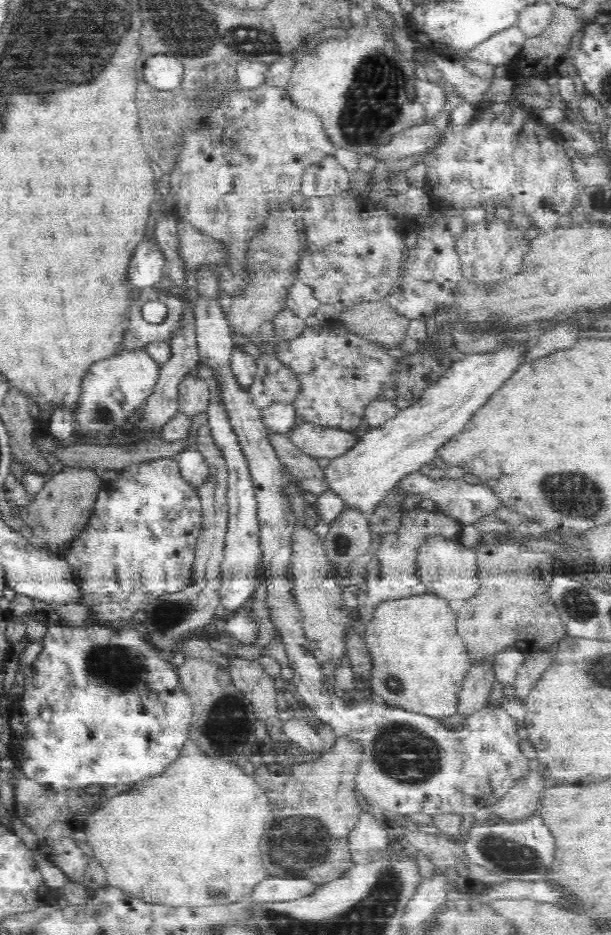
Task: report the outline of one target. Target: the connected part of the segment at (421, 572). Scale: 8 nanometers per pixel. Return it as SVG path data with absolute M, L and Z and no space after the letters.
M426 534L416 546L416 574L430 592L450 598L470 598L476 594L475 549L464 546L458 539L442 534Z

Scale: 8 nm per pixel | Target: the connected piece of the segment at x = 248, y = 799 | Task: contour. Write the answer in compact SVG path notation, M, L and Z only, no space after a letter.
M186 741L181 750L180 758L168 766L160 776L156 778L144 778L138 781L132 790L128 789L113 796L103 807L100 807L88 820L83 831L87 836L87 843L93 848L97 864L106 872L108 885L118 886L125 890L132 898L137 898L149 905L166 905L169 907L198 907L230 904L230 900L202 900L202 896L244 896L244 892L268 878L268 872L262 864L262 852L260 852L260 840L264 834L266 818L270 816L270 801L264 791L258 786L254 776L245 774L241 764L212 760L207 754L202 754L194 741Z

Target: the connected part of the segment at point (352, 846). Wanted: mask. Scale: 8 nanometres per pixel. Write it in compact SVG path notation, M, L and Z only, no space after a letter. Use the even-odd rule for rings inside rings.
M364 812L348 833L349 850L365 852L369 847L385 846L388 843L389 824L382 824L382 816L377 812Z

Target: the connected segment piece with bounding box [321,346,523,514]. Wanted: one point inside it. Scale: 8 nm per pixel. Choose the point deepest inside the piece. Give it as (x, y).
(361, 476)

